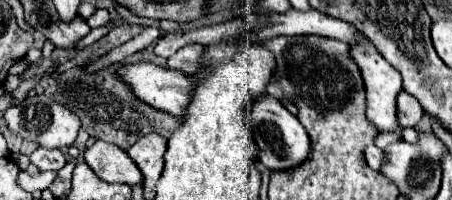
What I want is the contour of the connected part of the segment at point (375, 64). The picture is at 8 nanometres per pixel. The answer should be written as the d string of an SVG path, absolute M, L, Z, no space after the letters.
M361 41L359 45L351 47L351 57L361 69L361 75L365 79L365 91L367 91L367 119L375 125L379 133L397 133L403 137L403 127L397 123L397 95L401 91L401 75L397 75L395 67L389 67L387 59L381 59L379 51L375 51L373 45L367 41Z

